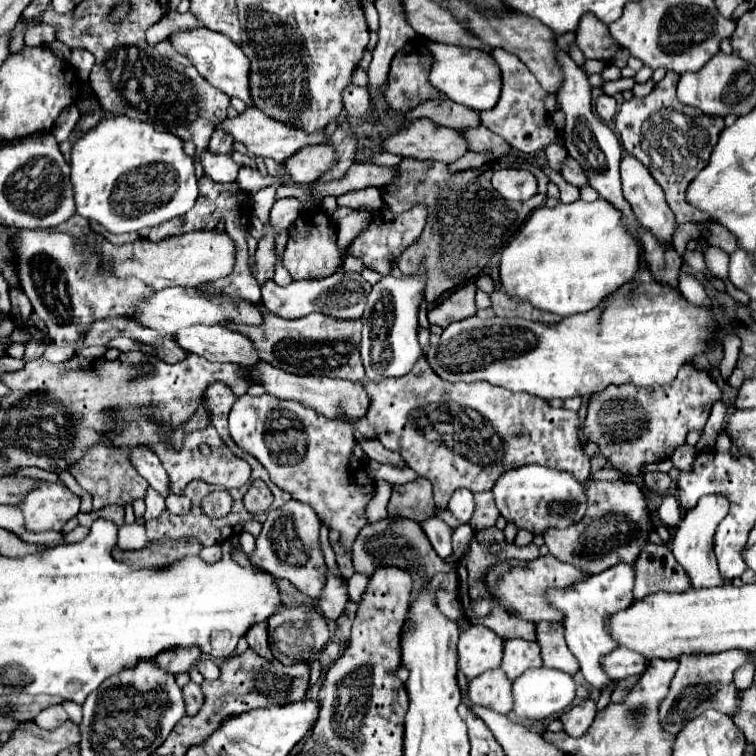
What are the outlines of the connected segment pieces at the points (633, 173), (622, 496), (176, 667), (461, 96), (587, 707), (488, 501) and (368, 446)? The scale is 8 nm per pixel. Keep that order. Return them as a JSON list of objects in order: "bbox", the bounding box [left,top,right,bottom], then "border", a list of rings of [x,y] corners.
[{"bbox":[621,156,677,246],"border":[[[625,156],[621,160],[621,186],[623,186],[623,196],[629,202],[633,214],[637,216],[641,228],[649,230],[655,238],[659,238],[659,242],[663,246],[673,246],[673,234],[675,234],[675,228],[677,228],[675,216],[671,214],[671,210],[665,202],[661,186],[653,180],[649,170],[645,170],[645,166],[633,156]]]},{"bbox":[543,480,655,574],"border":[[[595,480],[587,484],[587,500],[589,508],[581,522],[575,522],[565,530],[551,528],[543,534],[549,552],[561,562],[579,566],[589,574],[599,574],[619,562],[633,562],[655,528],[643,488],[633,482]]]},{"bbox":[155,648,201,674],"border":[[[175,648],[159,654],[155,658],[155,664],[159,668],[165,668],[169,674],[179,674],[179,672],[187,672],[199,660],[199,656],[201,650],[197,648]]]},{"bbox":[427,42,501,112],"border":[[[427,42],[427,48],[435,58],[429,80],[437,90],[441,90],[453,102],[463,104],[465,108],[471,108],[475,112],[491,110],[497,104],[501,96],[501,70],[491,54],[439,42]]]},{"bbox":[559,700,597,738],"border":[[[583,700],[581,704],[573,706],[567,714],[559,716],[559,720],[563,722],[563,730],[565,730],[569,736],[579,738],[579,736],[585,734],[585,730],[591,726],[595,714],[597,714],[595,702],[593,702],[593,700]]]},{"bbox":[469,492,501,530],"border":[[[477,492],[475,494],[475,514],[469,522],[469,526],[473,530],[483,530],[483,528],[489,528],[489,526],[495,526],[497,518],[501,516],[495,502],[493,502],[493,494],[491,492]]]},{"bbox":[355,434,405,466],"border":[[[355,434],[355,438],[357,438],[357,442],[359,442],[359,446],[363,448],[363,452],[367,454],[367,458],[371,458],[371,460],[377,460],[377,462],[381,462],[381,464],[391,464],[391,466],[405,466],[405,462],[403,462],[403,458],[397,454],[397,452],[391,452],[391,450],[387,450],[377,438],[365,438],[363,434]]]}]

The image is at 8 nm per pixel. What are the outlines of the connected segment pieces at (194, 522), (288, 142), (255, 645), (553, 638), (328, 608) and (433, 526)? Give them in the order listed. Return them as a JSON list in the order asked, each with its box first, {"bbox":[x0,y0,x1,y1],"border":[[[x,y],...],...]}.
[{"bbox":[145,480,265,546],"border":[[[201,480],[189,482],[189,486],[185,488],[185,496],[191,498],[191,510],[189,510],[187,514],[183,514],[183,516],[173,516],[169,510],[163,510],[163,514],[161,514],[159,518],[153,518],[153,520],[145,522],[147,538],[149,538],[151,542],[159,542],[159,540],[177,540],[177,538],[183,538],[183,536],[195,536],[195,538],[199,538],[199,542],[201,542],[203,546],[213,546],[213,544],[223,544],[223,542],[231,540],[233,536],[241,534],[241,532],[243,532],[243,524],[245,524],[247,520],[251,520],[251,518],[255,518],[255,520],[259,520],[259,522],[265,520],[265,514],[251,514],[251,512],[245,510],[245,506],[243,506],[245,488],[229,490],[231,496],[233,496],[233,500],[235,500],[231,514],[227,514],[225,518],[219,518],[219,520],[207,518],[207,516],[203,514],[201,506],[199,506],[199,502],[201,502],[201,498],[205,498],[205,496],[207,496],[209,492],[213,492],[213,490],[215,490],[215,486],[211,486],[211,484],[207,484],[207,482],[201,482]]]},{"bbox":[219,108,329,162],"border":[[[247,108],[237,118],[227,118],[219,128],[229,132],[235,140],[241,140],[247,146],[247,150],[251,152],[251,156],[273,158],[275,162],[285,162],[285,158],[291,158],[297,150],[301,150],[305,146],[329,144],[329,138],[325,136],[325,130],[305,134],[305,130],[295,128],[295,126],[285,126],[283,122],[277,122],[275,118],[269,118],[267,114],[261,114],[261,110],[257,110],[257,108]]]},{"bbox":[247,622,273,660],"border":[[[263,622],[263,624],[253,626],[253,628],[247,632],[247,642],[249,642],[249,648],[257,650],[257,654],[263,654],[263,658],[265,658],[265,660],[273,660],[273,654],[271,654],[269,642],[267,642],[265,622]]]},{"bbox":[537,622,579,676],"border":[[[539,622],[537,624],[537,642],[541,646],[541,656],[543,656],[545,666],[563,670],[571,676],[575,672],[579,672],[579,662],[565,644],[563,622]]]},{"bbox":[317,574,349,620],"border":[[[329,574],[329,580],[327,580],[327,588],[323,590],[325,594],[321,594],[321,600],[317,602],[321,614],[329,620],[337,620],[341,614],[343,614],[343,608],[349,600],[347,596],[347,590],[343,588],[343,582],[335,576]]]},{"bbox":[421,518,453,558],"border":[[[427,518],[421,522],[421,528],[425,530],[427,538],[431,540],[435,552],[441,556],[441,558],[449,558],[451,556],[451,534],[453,534],[453,528],[447,526],[443,520],[439,518]]]}]

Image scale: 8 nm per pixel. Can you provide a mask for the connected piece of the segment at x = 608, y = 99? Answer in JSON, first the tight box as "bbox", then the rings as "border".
{"bbox":[595,94,617,122],"border":[[[607,94],[599,96],[597,102],[595,102],[595,112],[597,112],[597,116],[599,116],[603,122],[611,122],[613,116],[615,116],[615,112],[617,112],[615,98],[613,98],[613,96],[607,96]]]}

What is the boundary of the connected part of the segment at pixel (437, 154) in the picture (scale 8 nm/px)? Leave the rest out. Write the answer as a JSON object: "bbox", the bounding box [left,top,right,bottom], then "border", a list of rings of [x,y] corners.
{"bbox":[385,120,469,164],"border":[[[417,120],[411,122],[409,128],[401,128],[397,134],[389,136],[385,140],[385,150],[401,154],[403,158],[413,156],[419,160],[441,160],[451,164],[469,150],[469,144],[461,130]]]}

